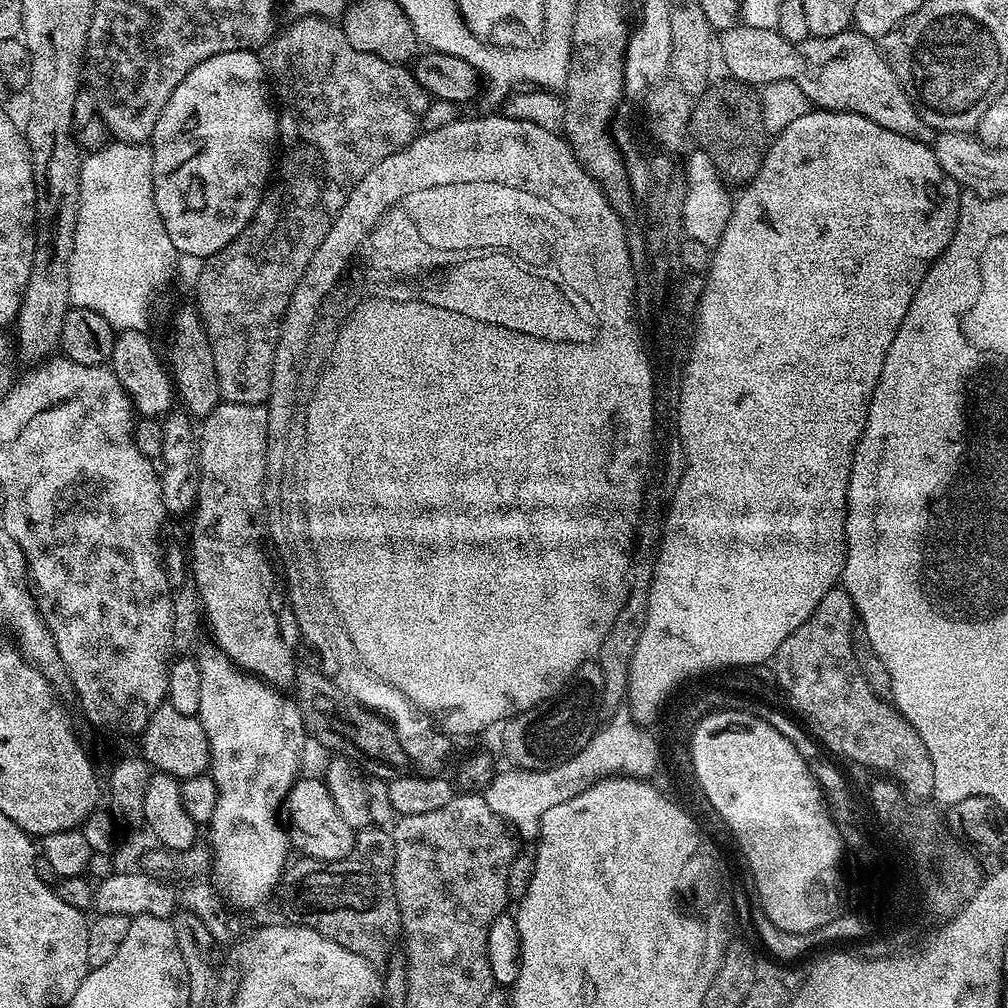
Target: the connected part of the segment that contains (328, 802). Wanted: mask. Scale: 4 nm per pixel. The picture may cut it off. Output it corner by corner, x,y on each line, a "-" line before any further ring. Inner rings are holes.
306,776
297,779
288,791
286,831
291,847
295,851
297,848
299,855
309,860
348,860
356,851
357,829
347,824
342,814
338,814
338,806
334,806
334,798
330,798
330,790
323,779

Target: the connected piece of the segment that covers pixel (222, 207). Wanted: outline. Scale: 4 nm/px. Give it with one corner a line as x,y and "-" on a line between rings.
255,51
251,52
227,52
218,54
214,58
206,58
170,94
170,102
166,102
166,110
162,112
162,118
158,118
158,126
154,126
154,134
150,141
152,150
152,177
154,178
154,202
158,206
158,214
162,218
162,226
166,226
166,234
170,234
170,242
174,242
177,253
184,256
200,256
207,258
218,254
238,234
242,234
244,227
252,221
254,214
258,210
260,201
266,195
266,189
269,187
270,179
268,175
274,172
274,157
278,152
278,108
274,103
274,92
270,87
270,76
266,71
266,64
259,60

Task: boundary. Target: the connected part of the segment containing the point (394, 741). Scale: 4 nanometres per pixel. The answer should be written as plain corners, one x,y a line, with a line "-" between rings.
305,651
298,660
298,703
304,719
304,726
309,737
312,736
320,744
325,744
336,754
349,758
361,758
363,763
389,764
396,770
409,767
410,761
395,728
378,712
360,703
344,691
339,683
336,684
320,669
320,660
314,653

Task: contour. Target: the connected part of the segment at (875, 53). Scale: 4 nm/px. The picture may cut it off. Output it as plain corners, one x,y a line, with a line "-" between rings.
743,22
731,28
723,29
718,36
718,56
724,59
733,81
749,86
763,86
770,82
789,80
802,86
802,94
806,94
809,105
826,112
853,112
862,118
870,118
870,122
878,122
878,126
886,126
886,130
894,130
894,134
902,134
906,138
914,138
918,142
931,145
934,129
925,122
920,109
912,101
908,91
900,85
894,70
888,65
879,46
861,32
849,30
842,34
834,34
830,38
809,36
808,39
795,44
782,34
772,29
755,29

